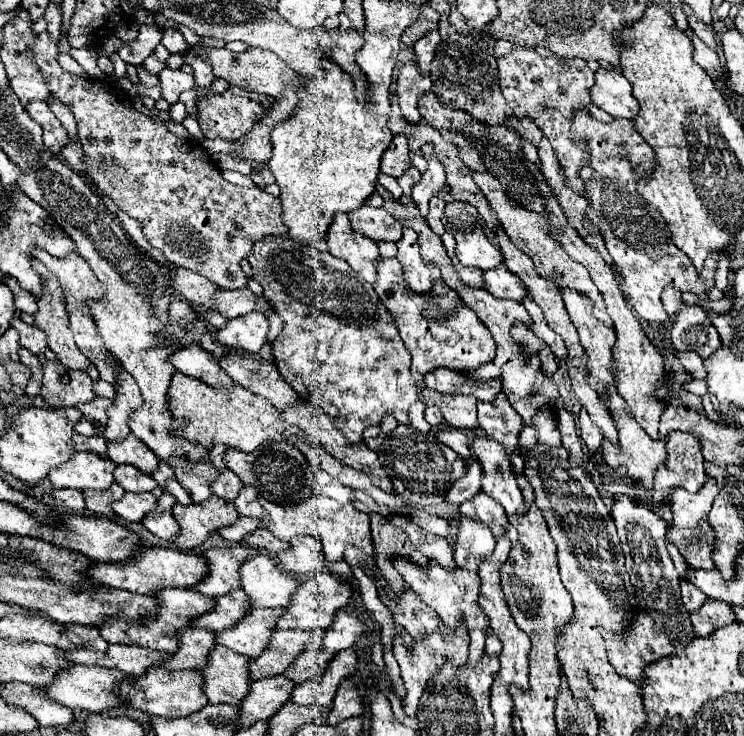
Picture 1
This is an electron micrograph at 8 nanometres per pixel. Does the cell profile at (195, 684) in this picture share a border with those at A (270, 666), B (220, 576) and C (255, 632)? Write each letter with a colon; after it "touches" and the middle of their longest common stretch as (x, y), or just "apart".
A: apart
B: apart
C: apart

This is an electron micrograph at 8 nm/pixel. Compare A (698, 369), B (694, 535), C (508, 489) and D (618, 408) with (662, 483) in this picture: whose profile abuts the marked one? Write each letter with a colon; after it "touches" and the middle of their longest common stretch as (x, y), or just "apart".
A: apart
B: touches (687, 489)
C: apart
D: touches (659, 465)

